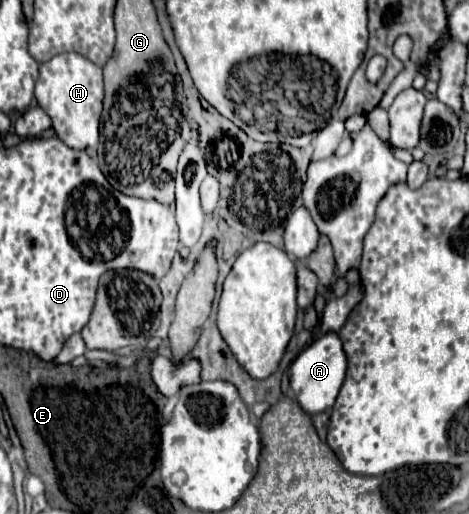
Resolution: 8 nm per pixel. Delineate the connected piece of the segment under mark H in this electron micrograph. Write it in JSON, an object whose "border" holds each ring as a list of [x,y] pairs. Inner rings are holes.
{"border":[[[62,53],[40,65],[36,101],[50,115],[56,135],[72,149],[96,147],[100,139],[100,113],[104,101],[102,67],[80,53]]]}

